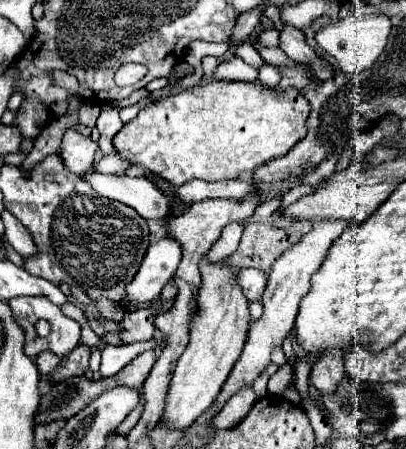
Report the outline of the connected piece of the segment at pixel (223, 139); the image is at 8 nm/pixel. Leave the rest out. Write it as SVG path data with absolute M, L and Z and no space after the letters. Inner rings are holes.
M209 80L205 84L185 88L177 94L169 94L143 108L131 122L127 122L115 136L117 152L131 164L141 164L153 174L181 186L191 180L217 182L225 178L239 178L241 174L253 172L257 166L269 160L285 156L297 142L307 136L307 98L297 88L275 90L255 82L231 82L231 80Z

